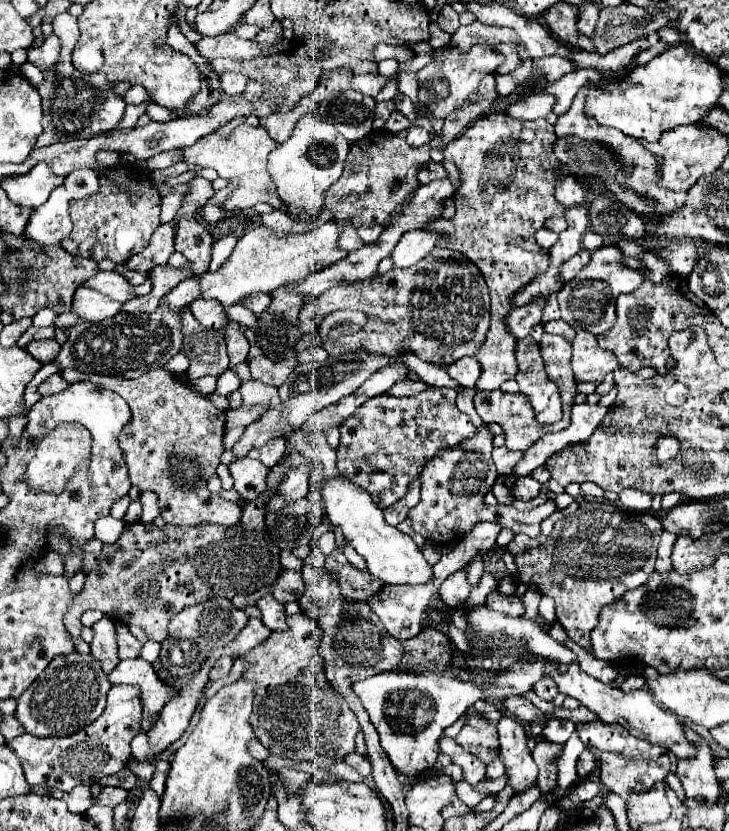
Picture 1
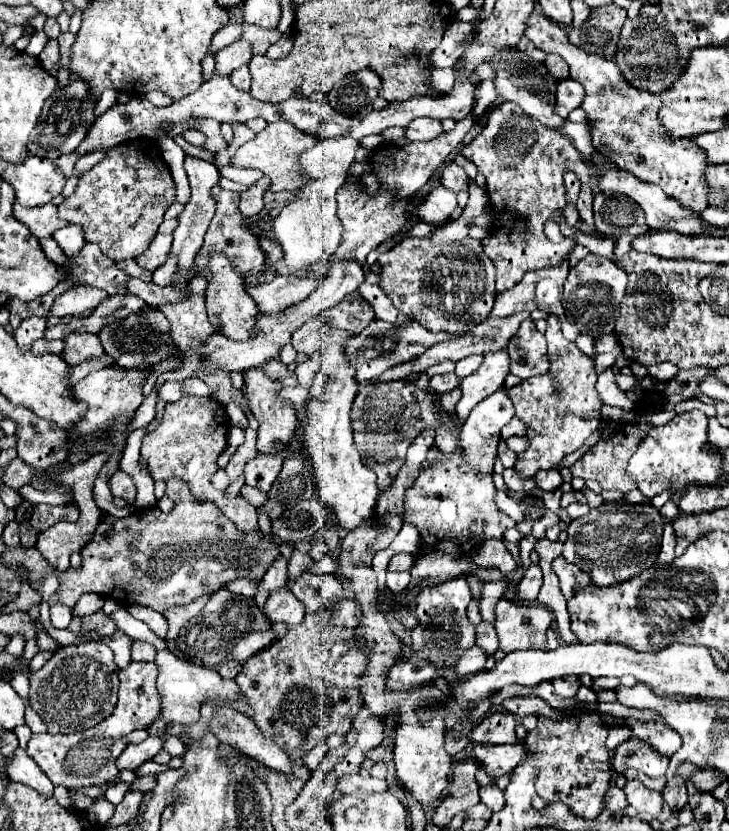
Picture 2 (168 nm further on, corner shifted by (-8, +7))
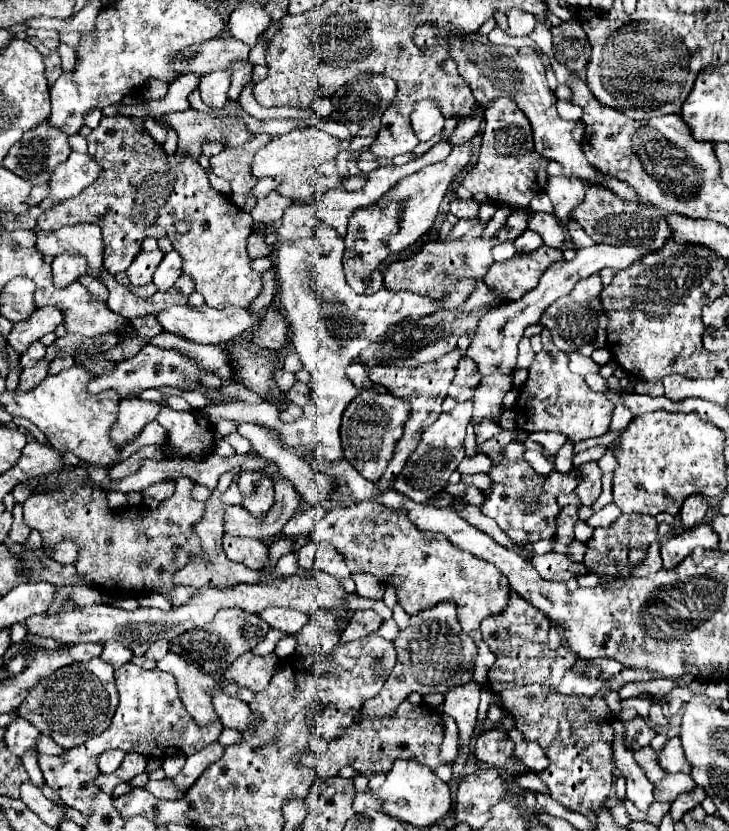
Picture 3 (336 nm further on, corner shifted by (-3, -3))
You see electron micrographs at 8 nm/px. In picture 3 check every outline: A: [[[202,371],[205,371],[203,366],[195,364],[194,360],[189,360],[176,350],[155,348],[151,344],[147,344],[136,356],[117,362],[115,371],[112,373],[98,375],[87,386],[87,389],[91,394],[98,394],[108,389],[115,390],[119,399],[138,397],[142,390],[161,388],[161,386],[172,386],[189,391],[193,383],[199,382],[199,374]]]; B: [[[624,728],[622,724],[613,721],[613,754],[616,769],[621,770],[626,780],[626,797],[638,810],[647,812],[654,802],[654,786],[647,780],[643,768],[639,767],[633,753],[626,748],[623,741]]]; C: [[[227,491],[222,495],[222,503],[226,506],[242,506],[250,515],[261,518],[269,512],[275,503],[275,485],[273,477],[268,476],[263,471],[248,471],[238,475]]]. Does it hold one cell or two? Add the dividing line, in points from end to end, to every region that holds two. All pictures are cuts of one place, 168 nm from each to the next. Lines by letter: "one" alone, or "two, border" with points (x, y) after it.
A: one
B: one
C: two, border (236, 480), (237, 487), (243, 497), (242, 505)

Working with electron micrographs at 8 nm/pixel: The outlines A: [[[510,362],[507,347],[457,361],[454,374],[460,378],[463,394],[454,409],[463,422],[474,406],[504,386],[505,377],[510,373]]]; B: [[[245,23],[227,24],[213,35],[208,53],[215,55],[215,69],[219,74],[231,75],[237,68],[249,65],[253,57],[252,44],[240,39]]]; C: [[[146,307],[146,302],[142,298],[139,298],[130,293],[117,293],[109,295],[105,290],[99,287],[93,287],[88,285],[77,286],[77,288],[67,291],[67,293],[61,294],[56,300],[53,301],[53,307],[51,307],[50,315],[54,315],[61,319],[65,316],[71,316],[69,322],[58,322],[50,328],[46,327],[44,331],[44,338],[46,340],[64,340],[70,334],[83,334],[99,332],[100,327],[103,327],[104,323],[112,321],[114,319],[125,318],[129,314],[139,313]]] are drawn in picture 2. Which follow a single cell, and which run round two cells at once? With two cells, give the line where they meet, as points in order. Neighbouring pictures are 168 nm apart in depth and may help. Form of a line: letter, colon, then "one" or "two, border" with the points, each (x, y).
A: two, border (484, 355), (474, 372), (460, 379)
B: two, border (239, 39), (236, 38), (231, 43), (223, 46), (215, 54)
C: two, border (110, 295), (87, 315), (73, 317)

